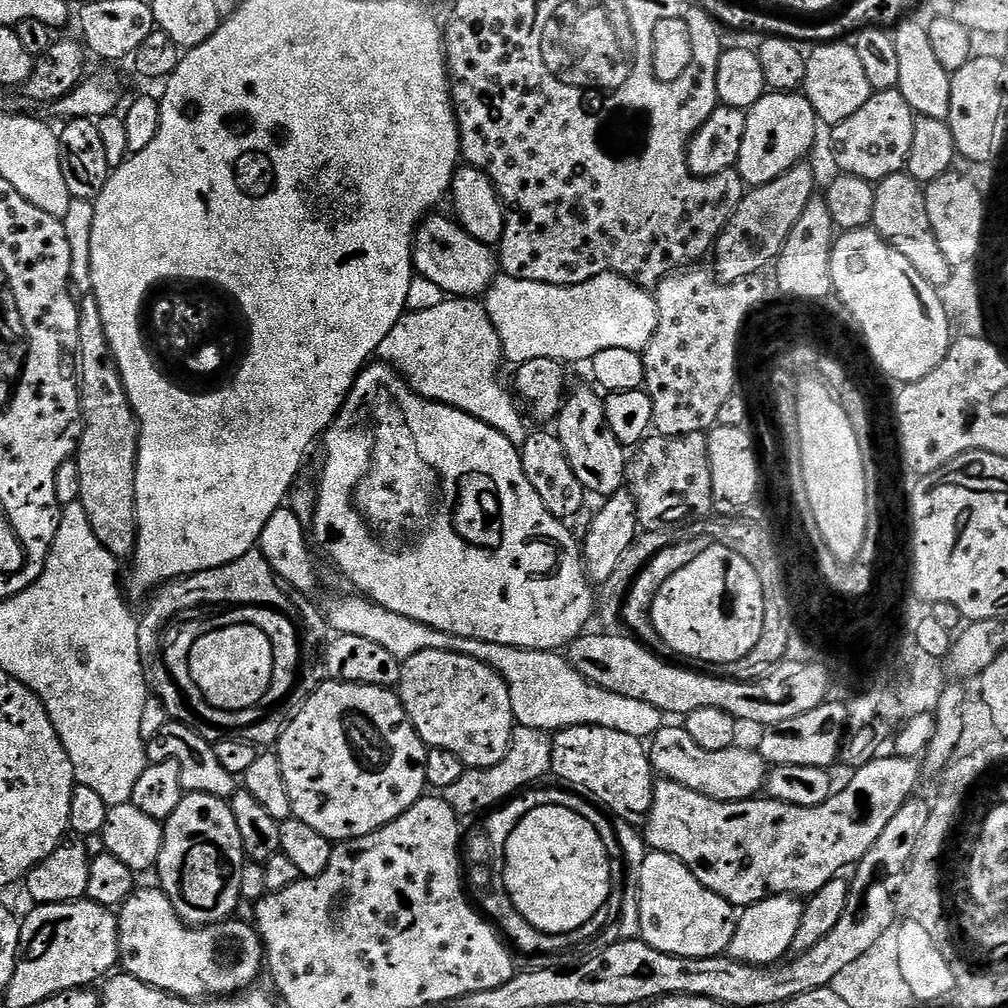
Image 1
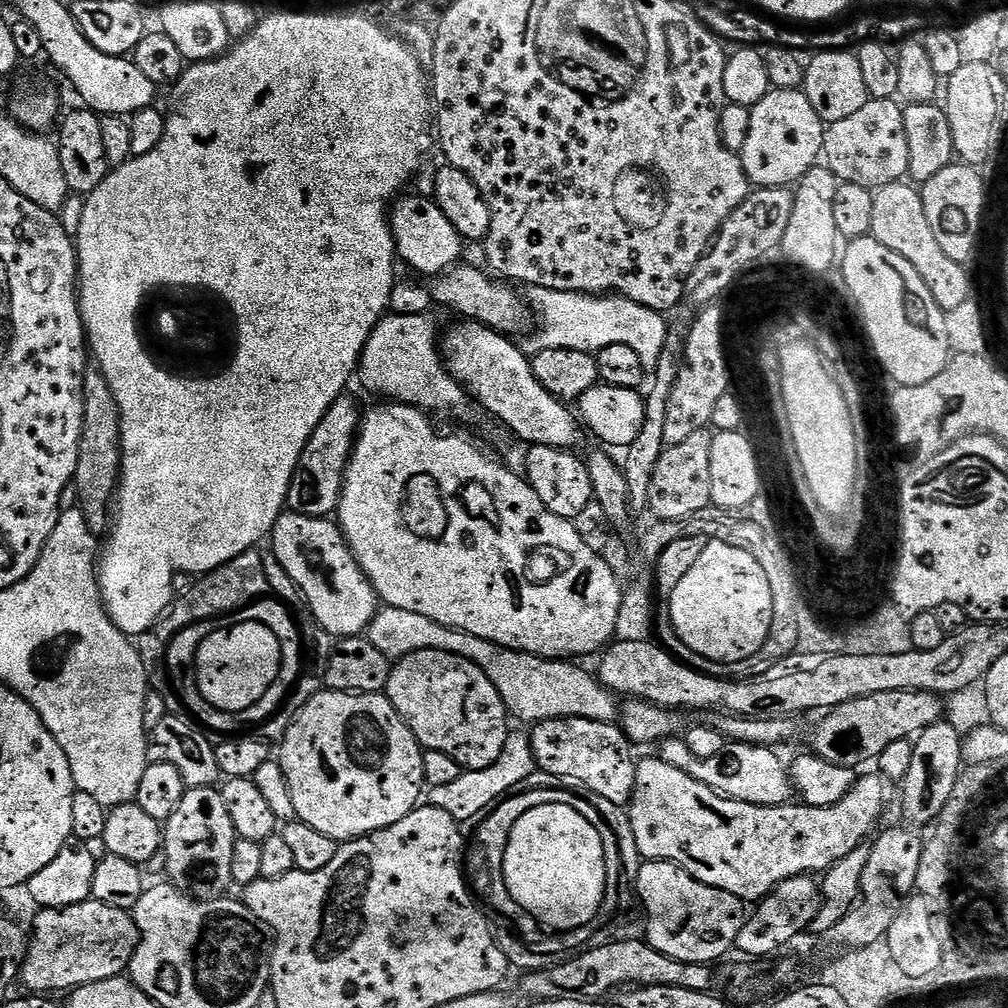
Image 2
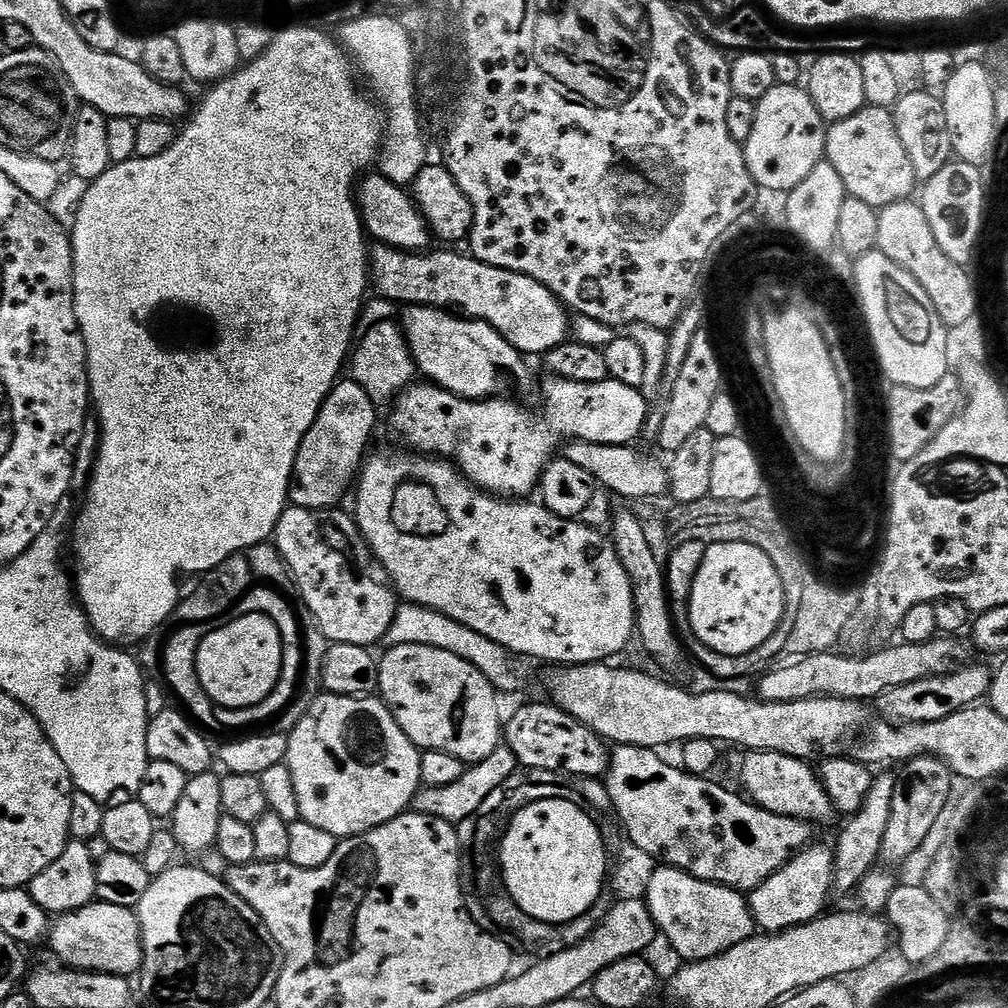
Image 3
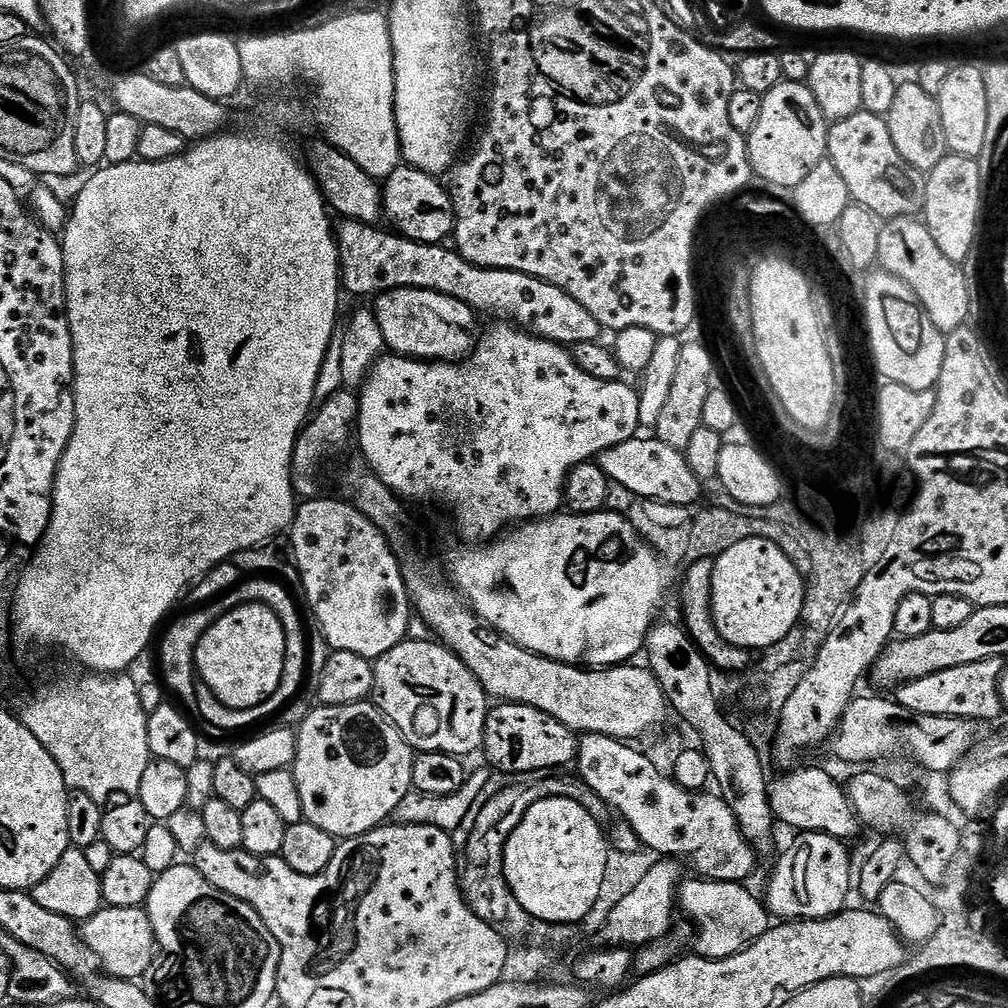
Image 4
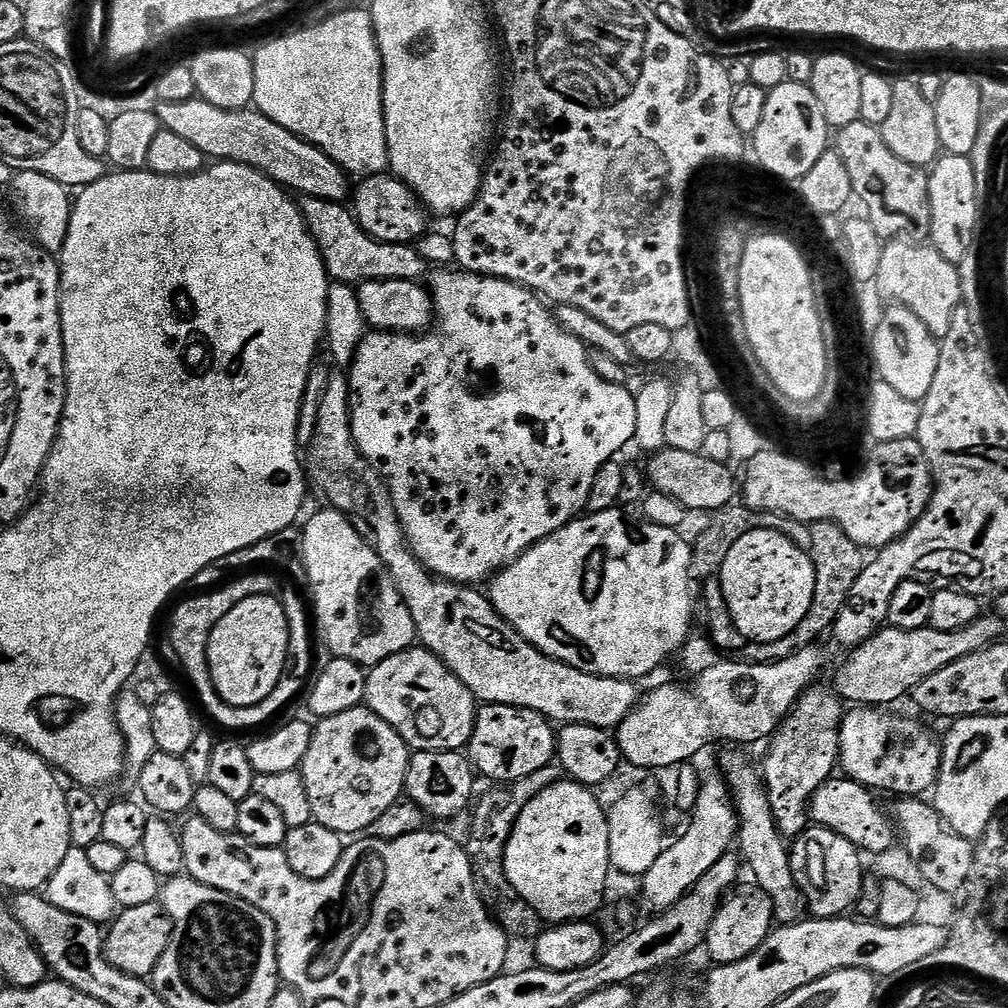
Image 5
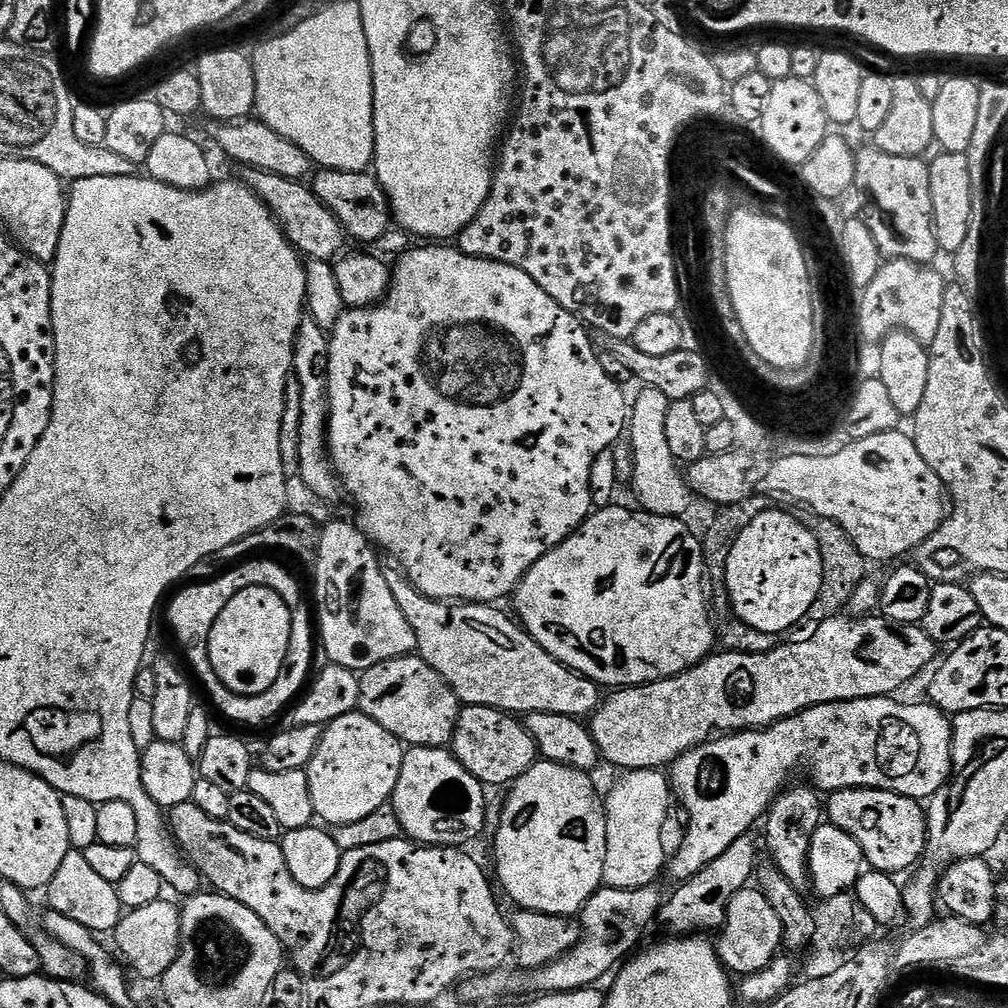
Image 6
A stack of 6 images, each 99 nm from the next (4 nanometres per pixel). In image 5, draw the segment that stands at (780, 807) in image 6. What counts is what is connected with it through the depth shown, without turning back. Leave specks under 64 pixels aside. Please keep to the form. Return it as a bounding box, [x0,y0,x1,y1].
[762,682,846,838]

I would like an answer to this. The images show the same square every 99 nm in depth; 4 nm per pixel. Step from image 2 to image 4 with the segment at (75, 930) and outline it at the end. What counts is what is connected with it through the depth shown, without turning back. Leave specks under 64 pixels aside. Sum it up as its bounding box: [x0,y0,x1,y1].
[86,907,156,981]

